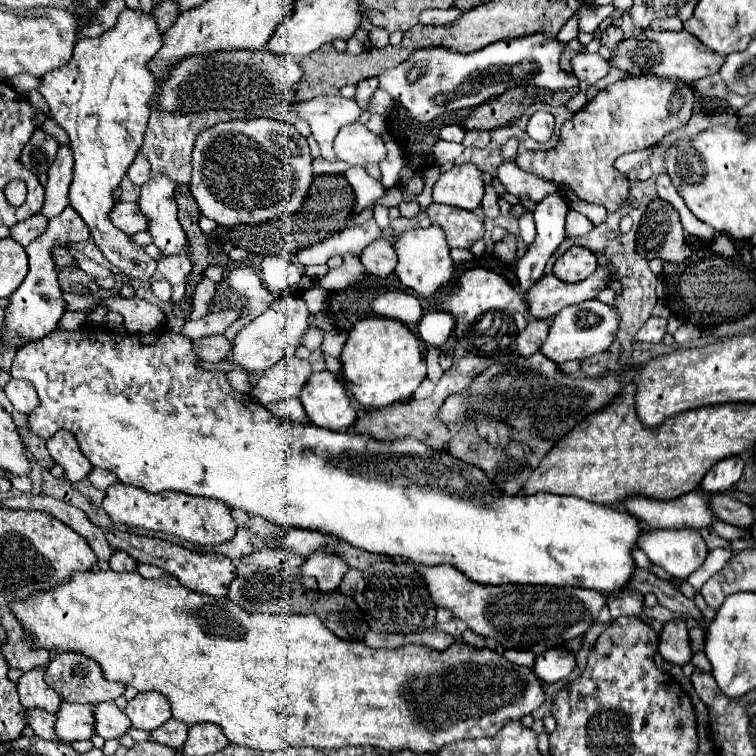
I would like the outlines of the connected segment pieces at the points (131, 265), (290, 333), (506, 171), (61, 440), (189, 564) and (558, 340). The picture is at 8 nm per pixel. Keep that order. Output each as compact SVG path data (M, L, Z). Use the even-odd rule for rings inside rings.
M126 8L118 24L110 28L106 36L78 40L70 62L44 74L38 86L38 92L50 108L50 118L70 136L74 154L74 180L70 188L72 208L90 226L100 252L124 274L138 280L148 280L154 274L156 260L152 260L142 246L130 242L124 232L118 232L110 224L108 212L116 204L112 190L120 186L142 146L146 120L150 116L150 100L156 92L156 78L148 70L148 62L160 46L162 32L154 16L138 16L138 12Z
M280 298L270 304L270 308L254 318L248 326L244 326L234 340L234 350L228 362L240 364L244 370L266 370L274 366L282 356L294 354L296 348L302 344L302 336L308 330L308 316L310 310L306 308L306 302L302 298Z
M506 162L498 168L498 180L506 186L506 190L522 200L540 202L548 194L554 194L558 186L552 180L544 180L536 174L522 172L514 162Z
M66 430L56 432L46 442L46 448L48 448L50 456L54 458L54 462L64 468L64 474L70 482L80 482L90 474L92 464L80 452L80 448L78 448L78 444L70 432L66 432Z
M110 530L106 534L106 538L112 548L118 548L118 550L130 554L132 558L136 558L136 562L154 564L154 566L162 568L164 572L176 576L180 580L180 584L184 584L186 588L210 594L214 598L226 596L230 582L236 578L236 566L232 564L232 560L226 560L226 556L222 556L222 554L196 554L192 550L186 550L186 548L176 546L172 542L164 542L160 538L136 536L136 534L120 532L120 530Z
M586 300L582 304L574 304L558 312L558 316L554 316L550 334L542 344L542 354L556 364L568 360L586 360L594 354L608 350L608 346L616 340L618 326L620 326L620 316L612 306L602 304L600 300Z

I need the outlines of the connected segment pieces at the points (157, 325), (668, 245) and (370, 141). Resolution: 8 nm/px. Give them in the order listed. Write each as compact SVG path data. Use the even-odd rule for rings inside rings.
M106 298L100 300L98 306L108 306L110 310L120 312L126 320L126 330L130 334L156 332L166 324L164 312L144 298Z
M660 198L648 204L636 232L636 248L644 260L660 258L678 264L690 256L680 216L672 204Z
M360 122L348 124L338 132L334 140L334 152L338 160L348 162L350 166L380 164L386 158L386 146L382 138Z

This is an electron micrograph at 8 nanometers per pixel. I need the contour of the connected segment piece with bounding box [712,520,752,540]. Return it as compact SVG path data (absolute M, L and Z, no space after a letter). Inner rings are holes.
M718 520L716 524L712 524L712 530L716 530L722 538L726 538L726 540L736 540L736 538L744 538L744 540L748 540L752 534L750 532L746 532L746 530L740 530L740 528L734 528L734 526L730 526L730 524L726 524L726 522L722 522L722 520Z

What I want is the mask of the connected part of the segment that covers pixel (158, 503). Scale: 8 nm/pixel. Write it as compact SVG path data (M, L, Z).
M116 482L106 490L102 508L108 512L108 516L114 522L120 522L126 526L138 526L146 530L168 532L194 544L226 544L228 540L236 536L236 522L230 510L220 500L214 500L214 498L188 496L180 492L152 494L136 486L126 486Z

